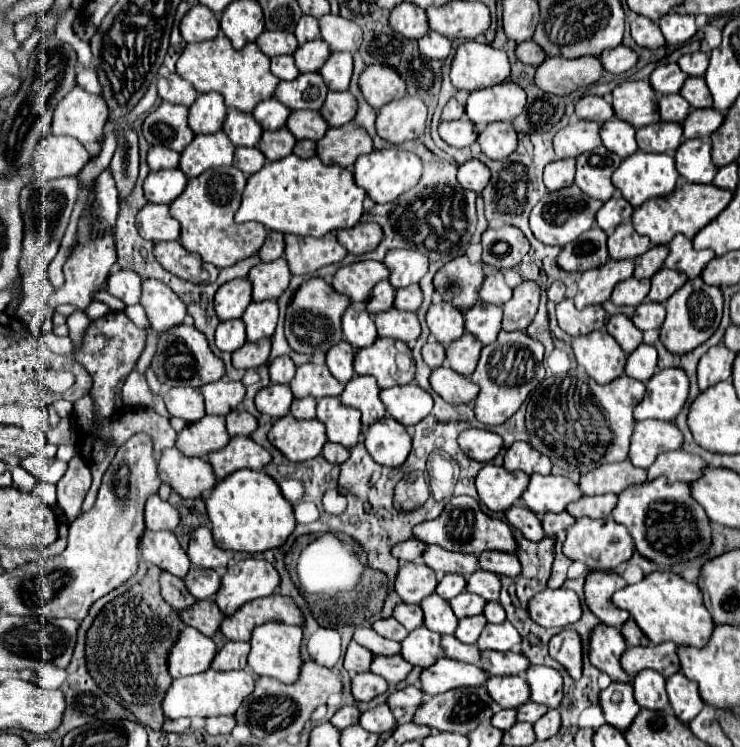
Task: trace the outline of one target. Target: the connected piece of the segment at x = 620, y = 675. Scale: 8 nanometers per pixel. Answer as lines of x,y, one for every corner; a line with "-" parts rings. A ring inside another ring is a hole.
597,625
591,631
589,659
599,671
607,673
611,677
611,681
631,683
631,677
627,673
623,673
621,663
619,663
625,649
627,649
627,643
619,629
607,627
607,625

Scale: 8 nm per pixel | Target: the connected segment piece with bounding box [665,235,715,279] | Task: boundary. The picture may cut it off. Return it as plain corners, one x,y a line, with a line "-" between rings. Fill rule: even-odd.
675,235
673,241
669,243
669,257
665,259
665,267
683,271
689,279
695,279
701,275
701,271
713,257
715,253
711,249
695,251
691,245
691,239
683,235

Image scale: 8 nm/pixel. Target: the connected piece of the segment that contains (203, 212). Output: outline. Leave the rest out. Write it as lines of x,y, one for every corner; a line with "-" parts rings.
237,167
209,169
207,173
189,179
183,197
179,197
179,201
173,201
169,205
171,215
181,223
181,245
189,253
197,253
205,263
213,263
219,269
231,267
237,261
257,255
267,237
265,225
233,221
241,205
245,183
247,177

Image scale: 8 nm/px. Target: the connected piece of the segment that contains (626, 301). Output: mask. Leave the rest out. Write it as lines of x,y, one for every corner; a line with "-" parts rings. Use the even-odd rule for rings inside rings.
631,277
631,281
623,281
615,287
615,293
611,295
611,301
621,307
621,305
631,305
637,307
645,301
647,293
649,293
649,279
635,279

